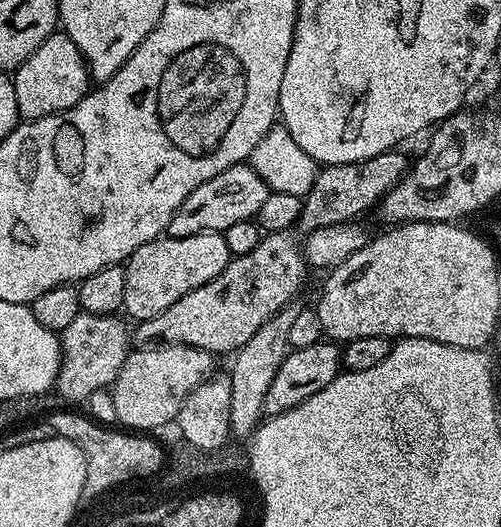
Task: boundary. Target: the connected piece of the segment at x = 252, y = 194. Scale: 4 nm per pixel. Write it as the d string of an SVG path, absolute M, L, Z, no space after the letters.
M248 163L228 167L220 171L220 175L208 179L208 183L200 183L200 187L196 187L196 191L192 191L192 195L188 195L188 199L184 199L180 207L176 207L170 220L169 236L222 233L232 227L232 223L257 218L260 207L264 204L264 199L268 199L270 192L264 179L260 179L260 175L256 175L256 171Z

